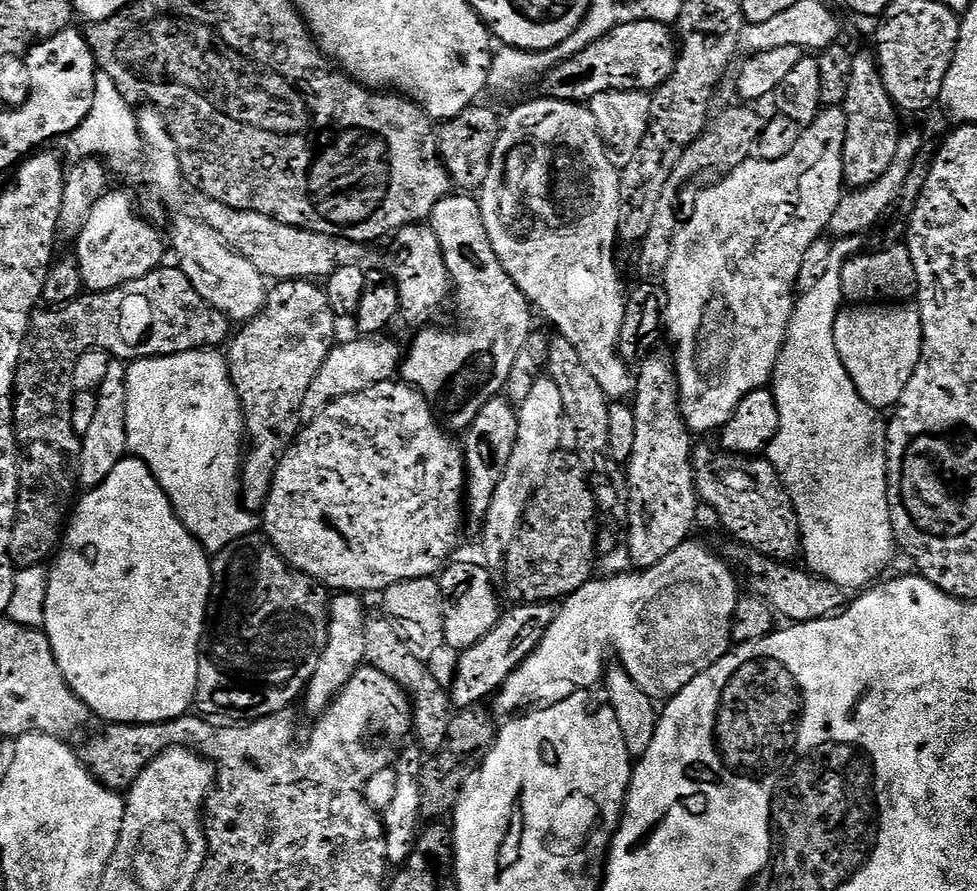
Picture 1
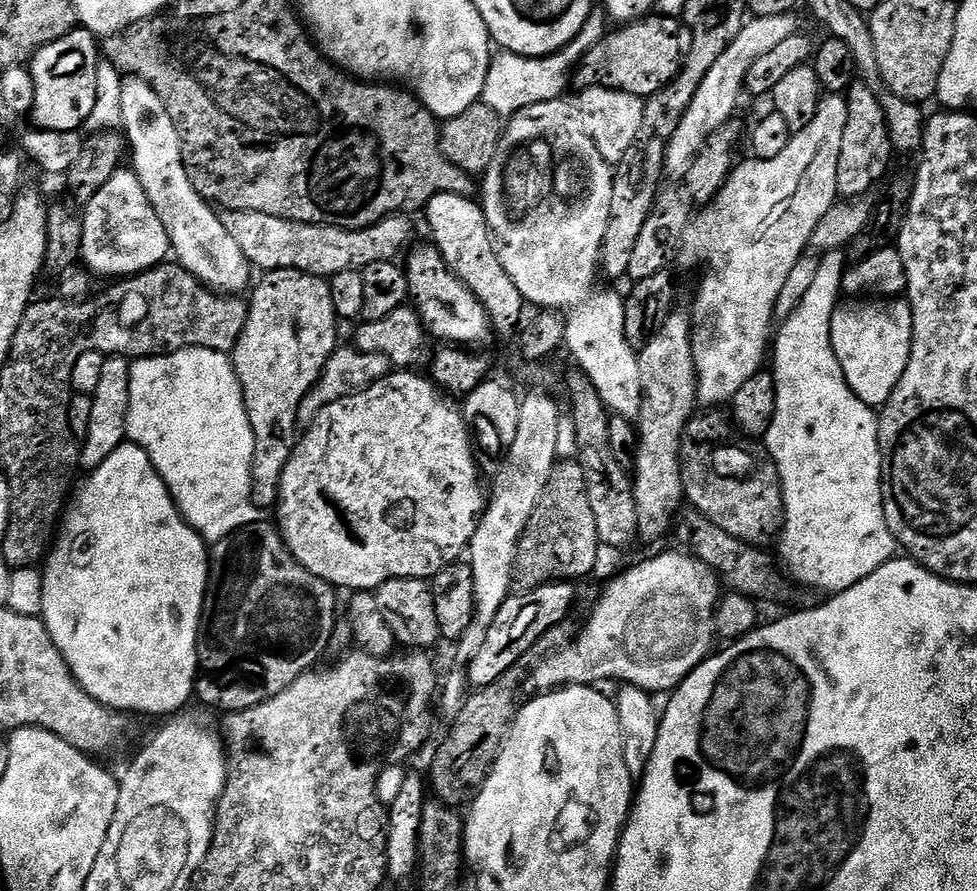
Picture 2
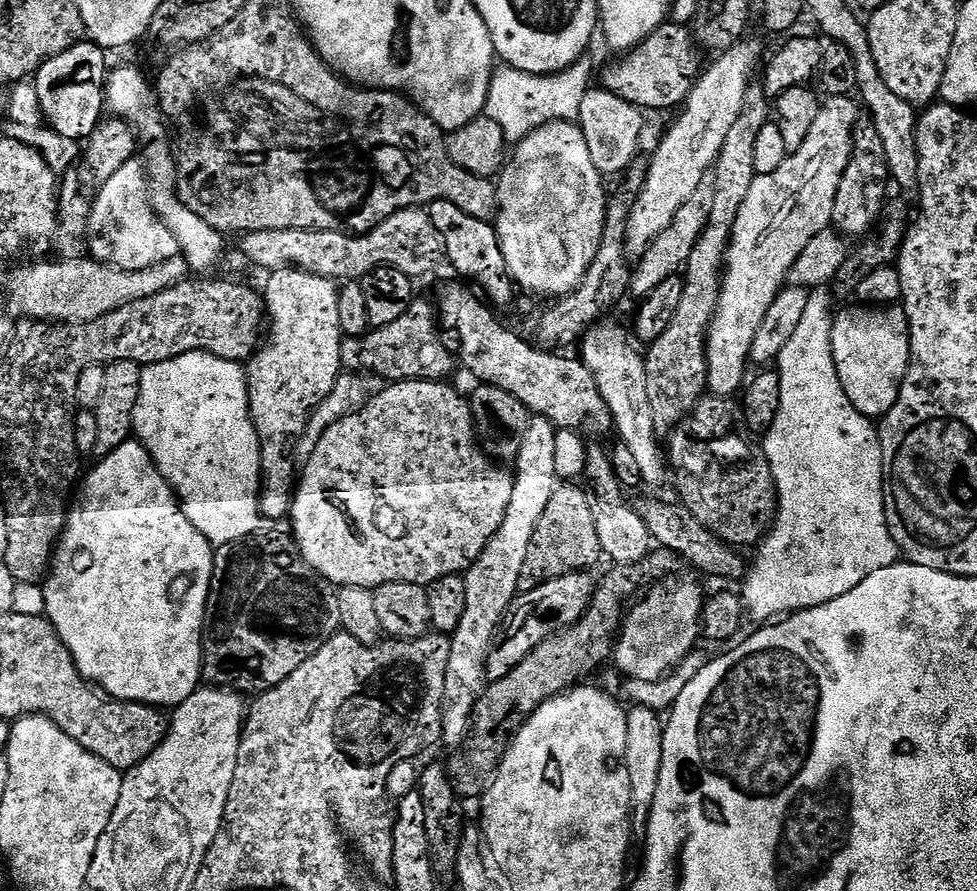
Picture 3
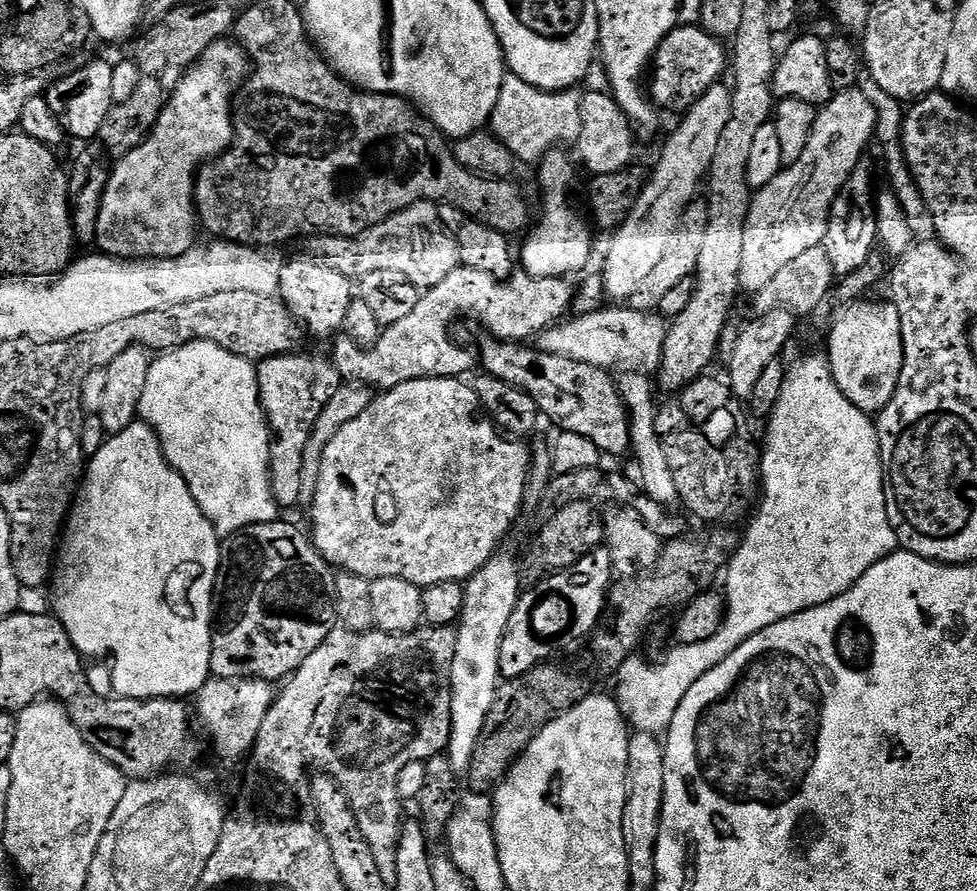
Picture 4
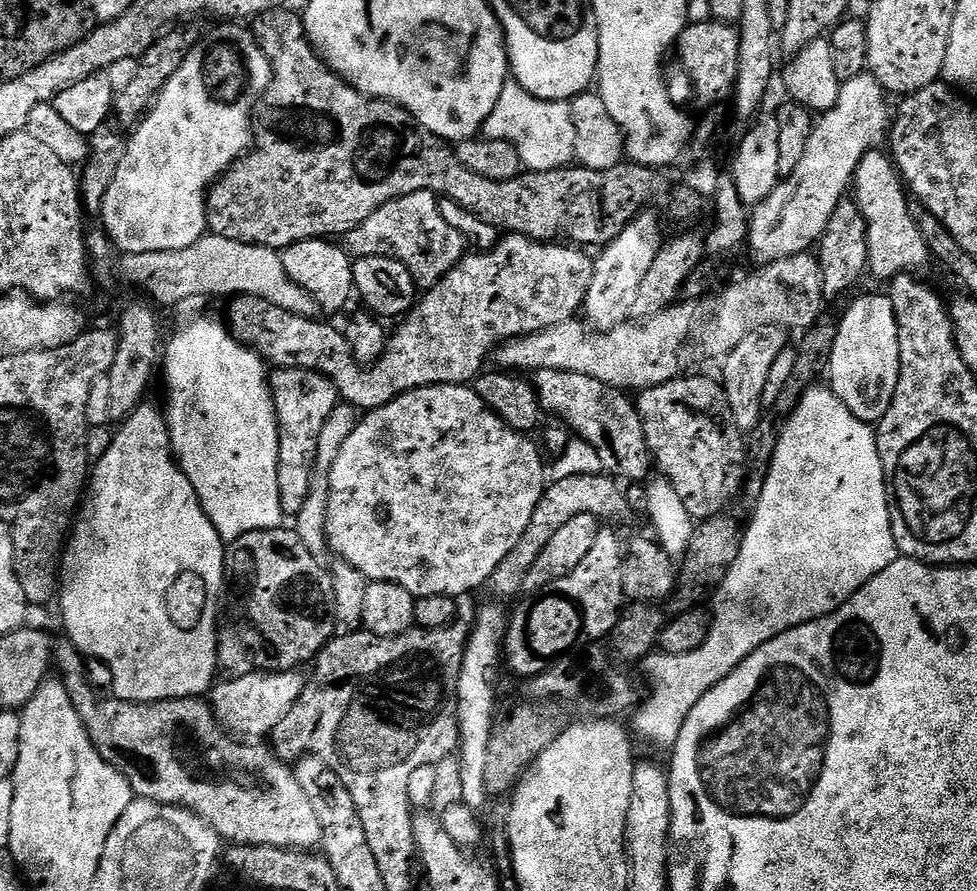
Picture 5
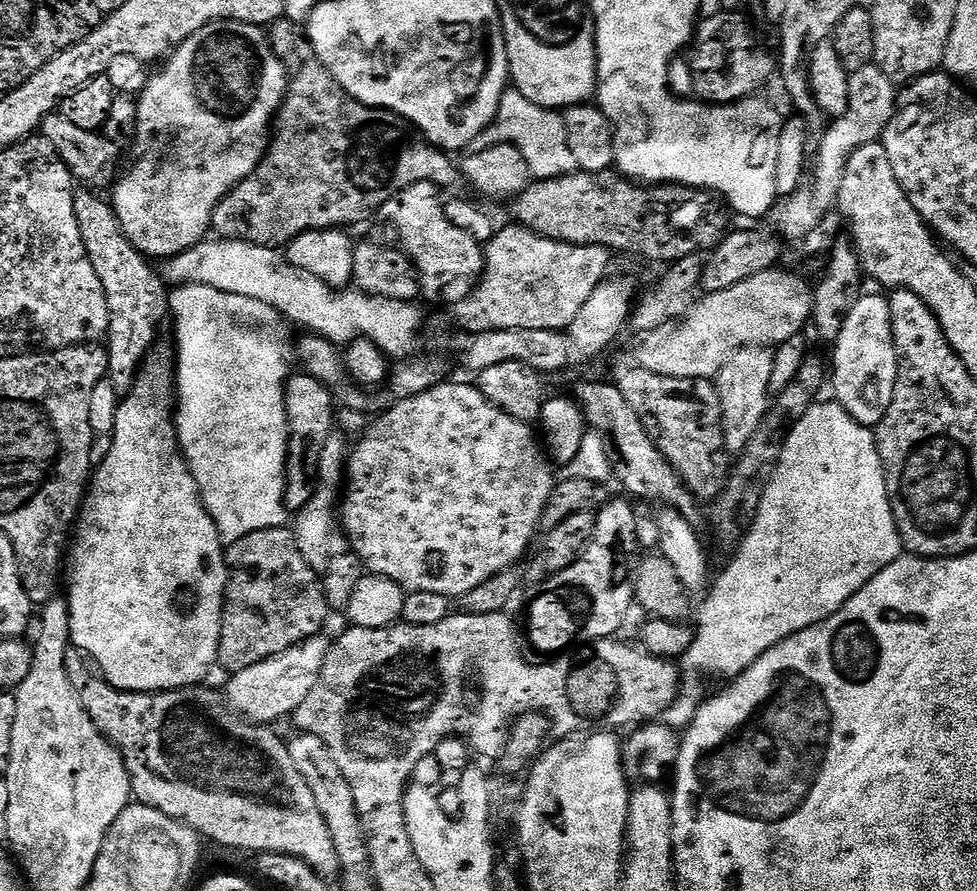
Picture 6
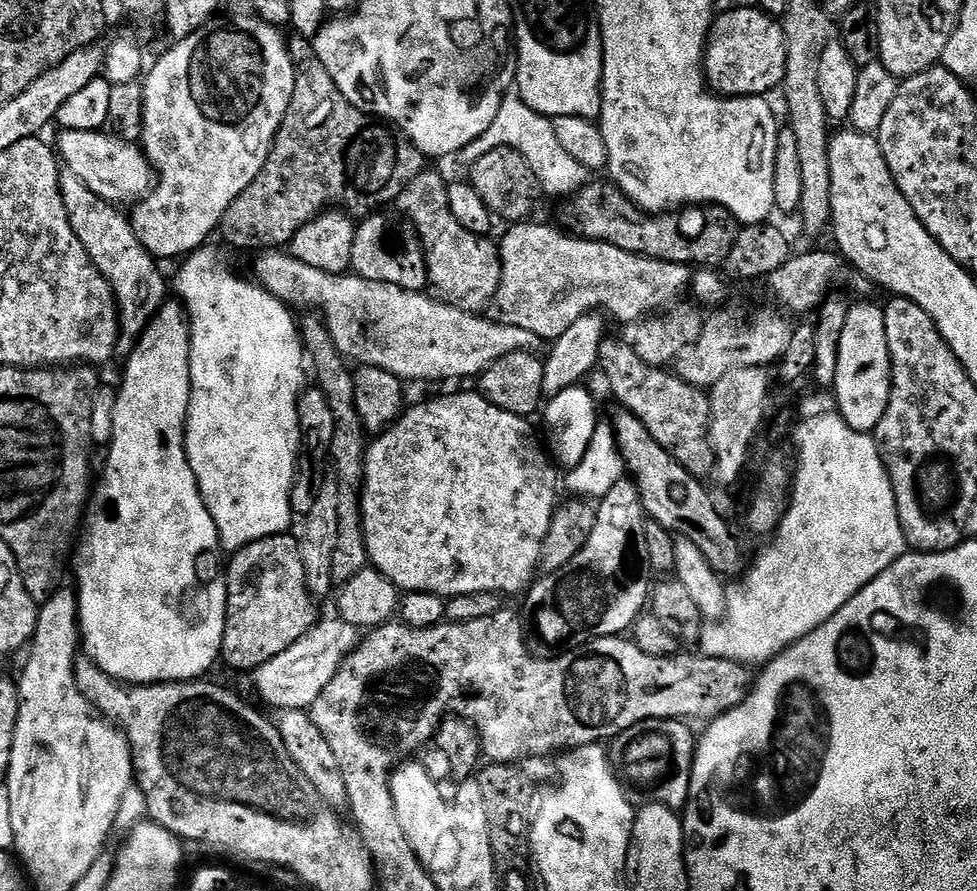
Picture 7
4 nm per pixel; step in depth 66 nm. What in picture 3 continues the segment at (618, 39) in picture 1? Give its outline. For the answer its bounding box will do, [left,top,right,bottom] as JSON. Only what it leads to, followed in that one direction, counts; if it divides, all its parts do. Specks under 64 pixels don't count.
[602,22,702,112]

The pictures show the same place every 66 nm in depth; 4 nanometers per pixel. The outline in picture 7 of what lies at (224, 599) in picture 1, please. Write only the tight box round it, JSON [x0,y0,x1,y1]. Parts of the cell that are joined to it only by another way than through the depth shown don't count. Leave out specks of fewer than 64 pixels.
[222,535,318,673]

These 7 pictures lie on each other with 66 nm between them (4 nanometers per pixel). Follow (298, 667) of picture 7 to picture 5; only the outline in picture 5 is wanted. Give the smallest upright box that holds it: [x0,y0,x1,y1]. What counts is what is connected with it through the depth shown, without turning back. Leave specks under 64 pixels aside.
[210,670,306,738]

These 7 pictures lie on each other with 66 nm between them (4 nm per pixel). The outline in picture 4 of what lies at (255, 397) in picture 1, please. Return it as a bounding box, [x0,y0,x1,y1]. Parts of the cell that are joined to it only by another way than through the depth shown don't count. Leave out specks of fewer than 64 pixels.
[256,255,354,509]

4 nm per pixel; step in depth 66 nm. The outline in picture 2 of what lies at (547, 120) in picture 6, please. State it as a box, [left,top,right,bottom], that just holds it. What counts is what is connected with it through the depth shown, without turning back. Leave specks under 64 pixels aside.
[482,7,610,118]

